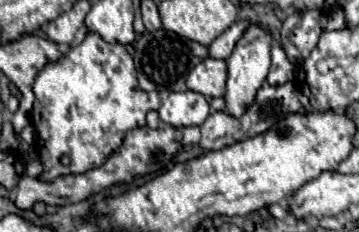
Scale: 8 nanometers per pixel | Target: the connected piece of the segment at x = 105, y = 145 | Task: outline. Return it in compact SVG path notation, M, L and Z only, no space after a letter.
M88 31L84 39L70 45L58 59L44 65L36 75L34 107L30 121L38 133L38 153L44 163L42 181L68 173L84 173L102 165L120 147L124 133L146 125L146 113L160 107L158 93L138 89L136 69L124 45L106 43L98 33Z

